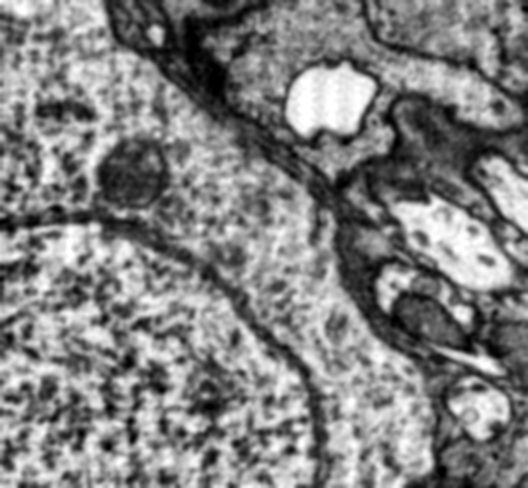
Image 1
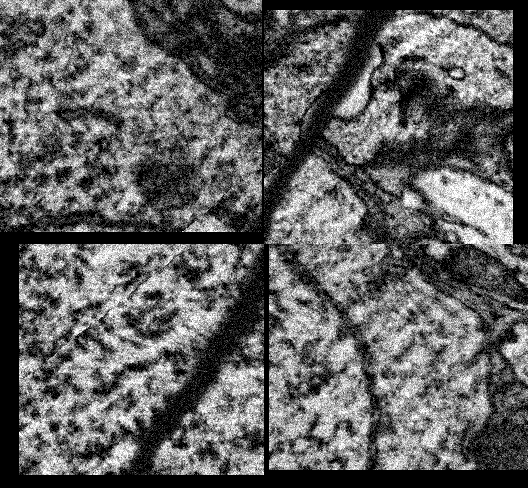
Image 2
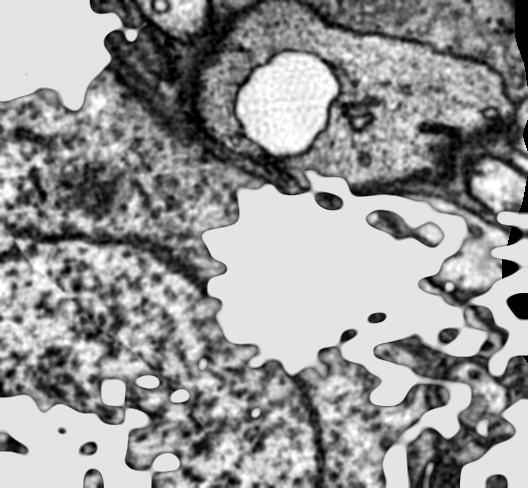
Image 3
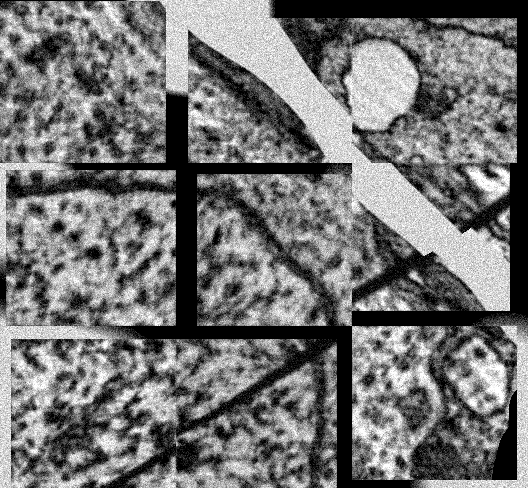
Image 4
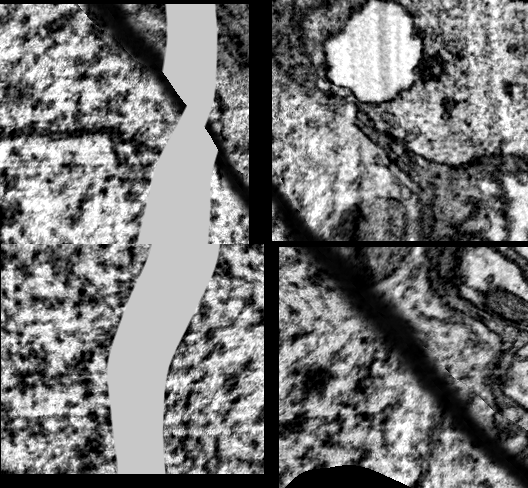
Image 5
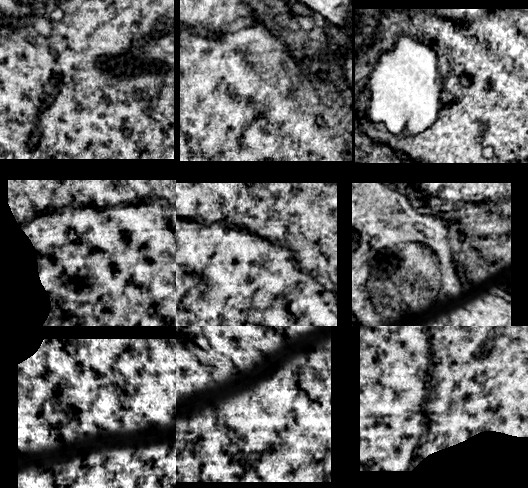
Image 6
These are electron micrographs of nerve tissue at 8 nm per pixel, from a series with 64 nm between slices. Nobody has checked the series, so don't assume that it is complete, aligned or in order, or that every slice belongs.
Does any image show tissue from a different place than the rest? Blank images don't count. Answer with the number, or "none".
none

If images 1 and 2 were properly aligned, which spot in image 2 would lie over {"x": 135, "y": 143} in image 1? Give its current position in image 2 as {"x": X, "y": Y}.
{"x": 166, "y": 149}

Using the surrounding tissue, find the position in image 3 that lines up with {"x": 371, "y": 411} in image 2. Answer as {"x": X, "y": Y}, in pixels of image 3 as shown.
{"x": 313, "y": 461}

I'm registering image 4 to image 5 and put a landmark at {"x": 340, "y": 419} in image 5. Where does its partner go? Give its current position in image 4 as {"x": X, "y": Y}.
{"x": 226, "y": 452}

